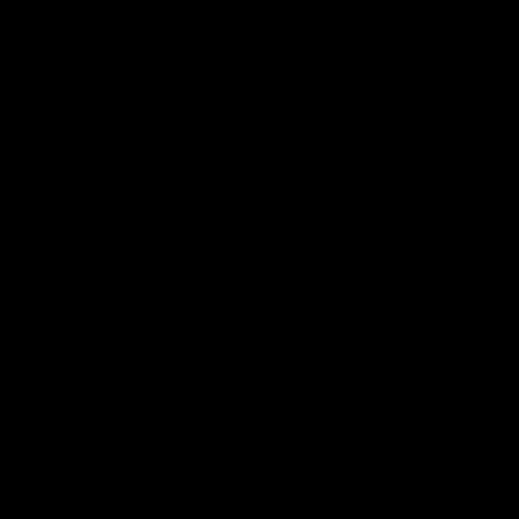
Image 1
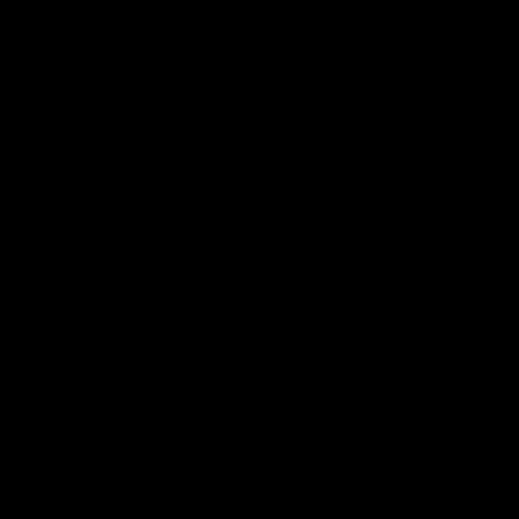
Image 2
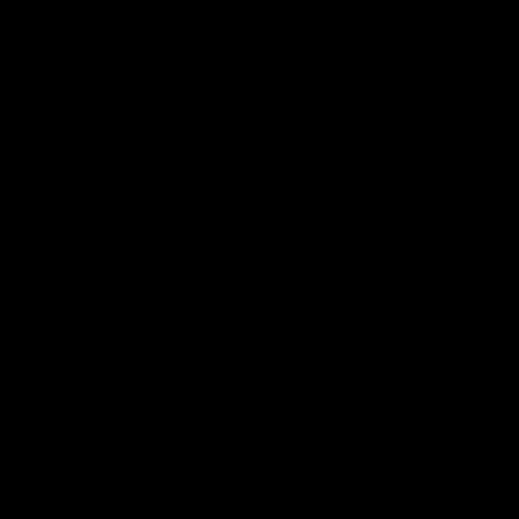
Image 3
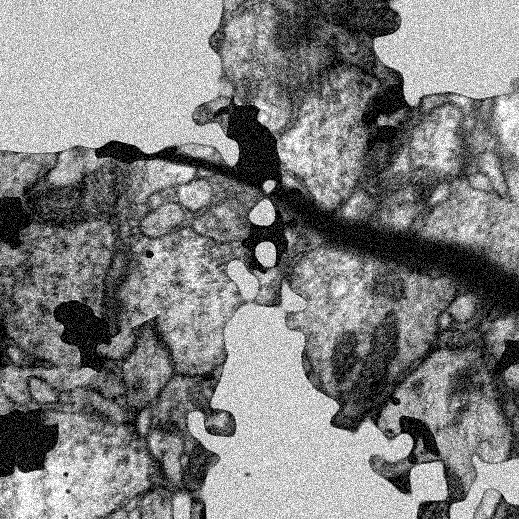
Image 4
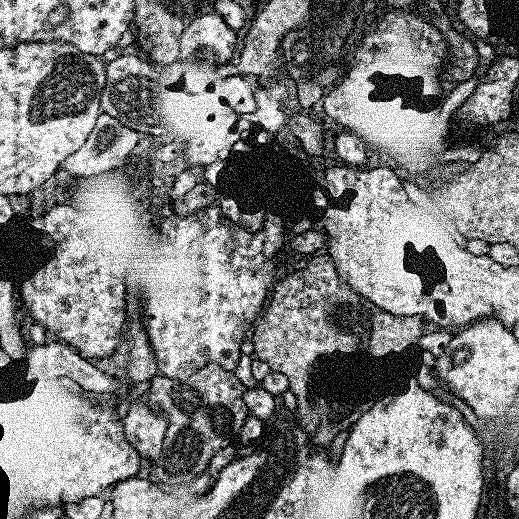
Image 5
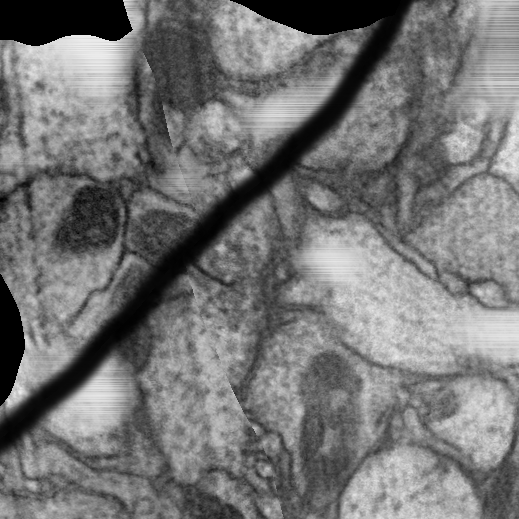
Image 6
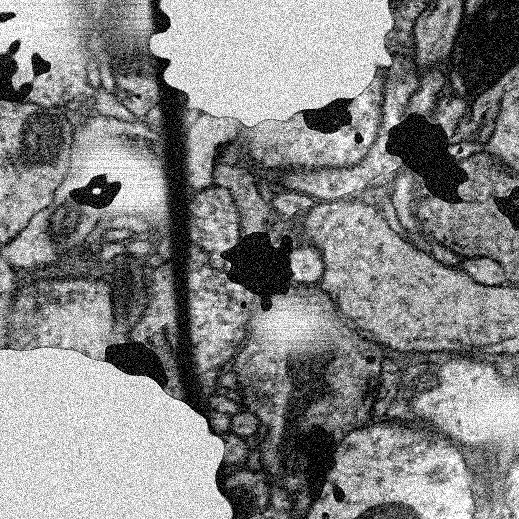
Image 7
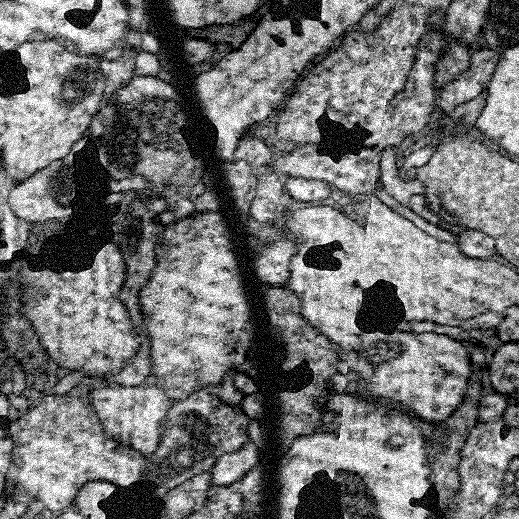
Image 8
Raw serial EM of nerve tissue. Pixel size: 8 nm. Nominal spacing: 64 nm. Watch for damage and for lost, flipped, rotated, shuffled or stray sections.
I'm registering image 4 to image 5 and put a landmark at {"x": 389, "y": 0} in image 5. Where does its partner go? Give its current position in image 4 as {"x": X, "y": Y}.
{"x": 329, "y": 42}

